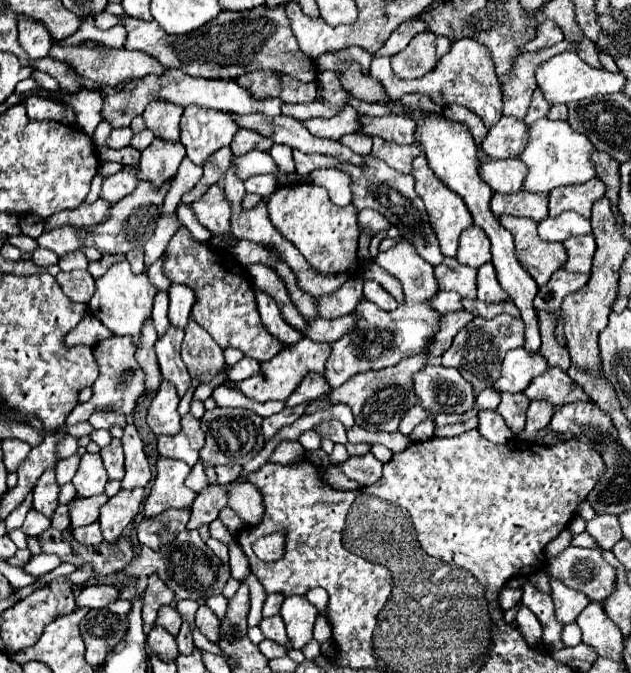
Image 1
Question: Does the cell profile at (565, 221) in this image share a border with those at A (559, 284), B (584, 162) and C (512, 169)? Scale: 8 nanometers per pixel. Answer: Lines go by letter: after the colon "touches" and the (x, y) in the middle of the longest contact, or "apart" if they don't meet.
A: apart
B: apart
C: apart

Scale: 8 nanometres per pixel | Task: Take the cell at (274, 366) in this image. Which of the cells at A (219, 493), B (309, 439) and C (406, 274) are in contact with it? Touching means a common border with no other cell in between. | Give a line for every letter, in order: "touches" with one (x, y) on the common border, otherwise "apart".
A: apart
B: apart
C: touches (327, 359)

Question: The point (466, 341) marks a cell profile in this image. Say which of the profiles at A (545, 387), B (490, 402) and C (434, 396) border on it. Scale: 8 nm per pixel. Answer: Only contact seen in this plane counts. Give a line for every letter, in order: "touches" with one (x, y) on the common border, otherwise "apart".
A: apart
B: touches (484, 388)
C: touches (460, 375)

